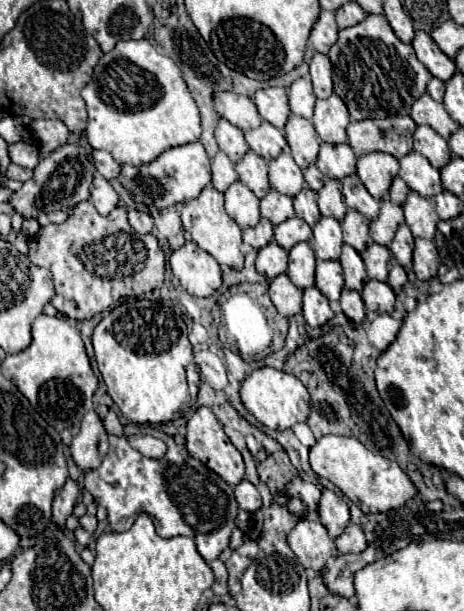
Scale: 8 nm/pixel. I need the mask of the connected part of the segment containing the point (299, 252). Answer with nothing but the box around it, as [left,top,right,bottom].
[287,242,315,290]

